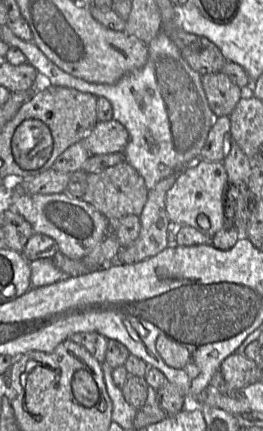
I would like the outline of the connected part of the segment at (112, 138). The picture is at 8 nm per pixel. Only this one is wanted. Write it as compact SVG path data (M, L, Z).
M98 121L82 142L90 155L123 152L129 141L129 133L119 121Z

